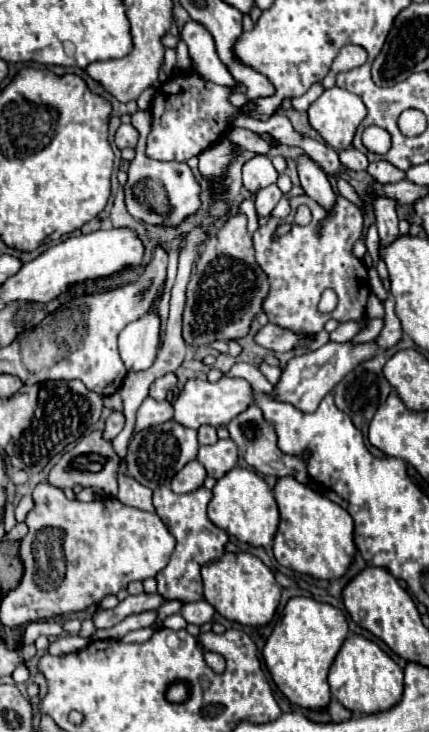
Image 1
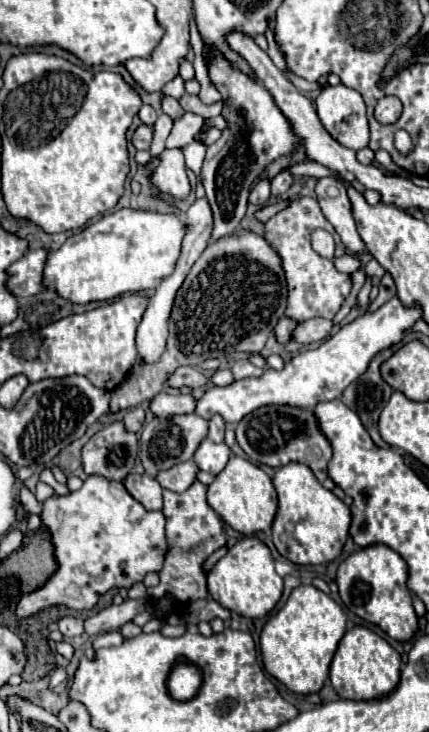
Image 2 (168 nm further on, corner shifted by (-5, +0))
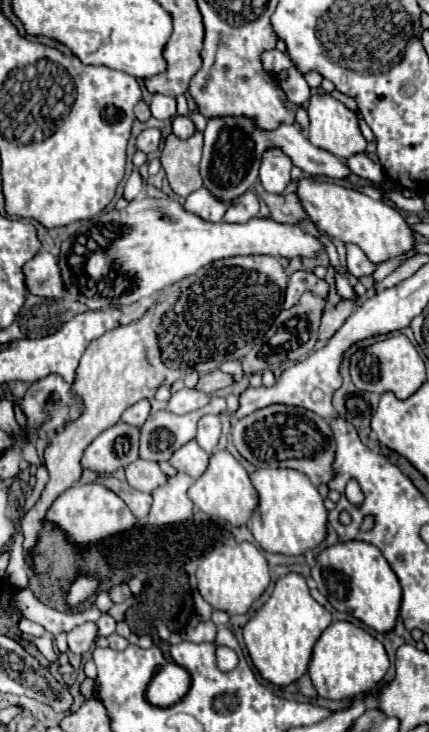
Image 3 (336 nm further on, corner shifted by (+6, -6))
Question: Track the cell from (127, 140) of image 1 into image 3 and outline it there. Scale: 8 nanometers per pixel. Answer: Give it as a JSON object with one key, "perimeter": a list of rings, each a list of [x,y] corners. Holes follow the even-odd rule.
{"perimeter":[[[148,128],[148,130],[144,130],[144,132],[136,138],[136,148],[138,148],[140,152],[146,152],[146,154],[156,152],[158,146],[160,146],[160,140],[162,140],[160,130]]]}

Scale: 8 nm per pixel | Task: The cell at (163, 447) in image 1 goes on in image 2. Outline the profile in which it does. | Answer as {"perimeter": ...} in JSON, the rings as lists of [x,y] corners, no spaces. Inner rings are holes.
{"perimeter":[[[183,414],[183,416],[169,416],[169,418],[153,418],[147,422],[141,430],[139,442],[141,442],[141,462],[145,466],[145,472],[149,476],[155,476],[159,470],[167,470],[175,464],[187,462],[193,458],[199,442],[207,436],[209,422],[201,416],[193,414]]]}

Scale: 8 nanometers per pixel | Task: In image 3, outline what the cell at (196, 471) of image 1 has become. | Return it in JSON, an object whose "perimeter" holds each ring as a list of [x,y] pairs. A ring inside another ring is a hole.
{"perimeter":[[[138,458],[126,466],[126,480],[132,488],[140,492],[152,492],[158,486],[164,486],[168,482],[168,476],[158,468],[156,462]]]}

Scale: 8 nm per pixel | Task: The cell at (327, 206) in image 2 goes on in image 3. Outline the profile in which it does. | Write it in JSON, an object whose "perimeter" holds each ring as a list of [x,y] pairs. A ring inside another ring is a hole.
{"perimeter":[[[344,244],[344,246],[346,246],[346,266],[356,278],[374,272],[376,264],[372,264],[356,244]]]}

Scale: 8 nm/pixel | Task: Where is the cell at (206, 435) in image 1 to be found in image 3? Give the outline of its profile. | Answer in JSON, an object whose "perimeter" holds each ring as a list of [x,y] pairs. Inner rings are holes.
{"perimeter":[[[206,414],[200,418],[198,422],[198,436],[196,436],[196,442],[206,450],[206,452],[214,452],[216,444],[218,444],[218,438],[220,438],[220,418],[218,416],[212,416],[212,414]]]}

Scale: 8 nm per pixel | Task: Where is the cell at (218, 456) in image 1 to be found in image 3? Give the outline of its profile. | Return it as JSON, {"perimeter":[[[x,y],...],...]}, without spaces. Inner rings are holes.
{"perimeter":[[[190,440],[180,450],[174,452],[174,456],[170,458],[170,464],[178,472],[184,472],[184,474],[188,474],[192,478],[200,478],[204,474],[204,468],[208,468],[208,460],[210,460],[210,454],[204,452],[196,444],[196,440]]]}

